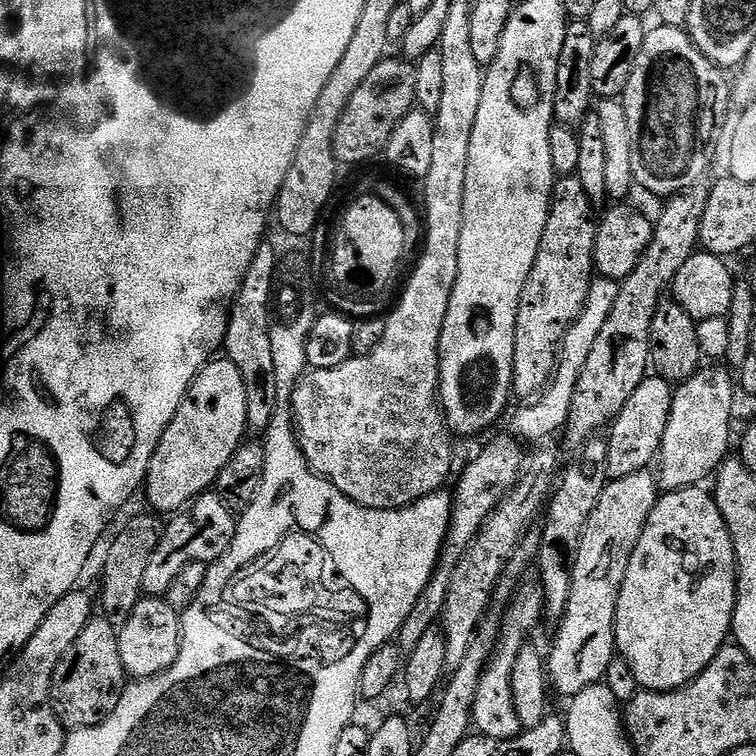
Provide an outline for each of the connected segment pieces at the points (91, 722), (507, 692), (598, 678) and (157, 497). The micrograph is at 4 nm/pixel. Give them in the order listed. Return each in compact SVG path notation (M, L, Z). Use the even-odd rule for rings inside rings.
M93 618L74 638L70 650L62 654L52 672L52 709L65 729L93 728L101 724L118 706L126 687L122 654L118 654L117 625L103 618Z
M539 583L523 584L515 589L503 613L502 623L499 626L499 639L495 643L487 668L481 674L477 693L473 698L471 727L479 735L495 740L509 740L522 731L518 710L515 709L515 696L512 693L515 662L529 643L528 635L535 630L536 623L541 623L544 614L544 593L541 592Z
M651 471L630 474L626 478L609 480L602 490L602 498L598 498L598 506L594 506L594 514L590 514L590 522L586 522L586 530L582 534L582 542L578 546L578 554L572 563L572 581L570 582L570 598L566 602L564 617L558 621L560 628L556 632L556 641L552 644L552 653L546 659L546 680L564 695L571 698L586 690L591 684L599 684L605 679L607 667L616 650L616 607L618 594L622 590L622 582L626 578L626 566L630 566L630 558L634 554L634 546L638 546L638 538L642 538L642 530L648 525L650 514L658 499L658 480Z
M213 358L193 378L192 385L178 406L174 418L167 428L159 433L156 452L148 467L148 479L144 481L142 489L143 495L148 495L149 506L157 508L152 510L157 513L175 514L200 493L209 491L215 485L222 466L226 466L226 462L230 462L232 455L240 449L247 432L246 386L242 386L242 374L238 374L238 366L234 366L232 360Z

